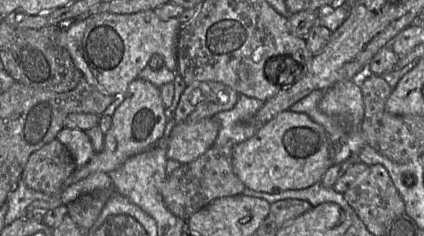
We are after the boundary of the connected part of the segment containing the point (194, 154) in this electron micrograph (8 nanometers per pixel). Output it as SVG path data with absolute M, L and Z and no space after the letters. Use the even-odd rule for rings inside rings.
M215 116L198 122L182 121L176 124L169 137L168 159L186 164L196 160L213 147L220 123Z

